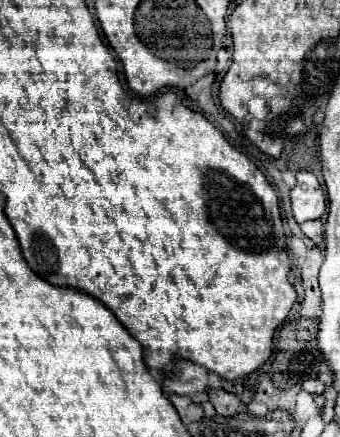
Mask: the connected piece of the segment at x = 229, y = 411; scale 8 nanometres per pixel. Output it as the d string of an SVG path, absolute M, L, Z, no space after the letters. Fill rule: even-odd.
M210 387L208 389L208 399L214 405L214 409L216 409L218 415L228 415L230 417L230 415L246 411L244 403L236 395L232 395L232 393L224 391L224 389L212 389Z

